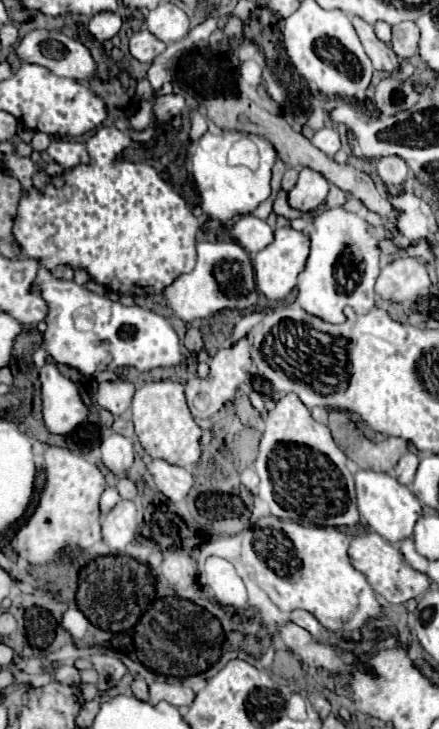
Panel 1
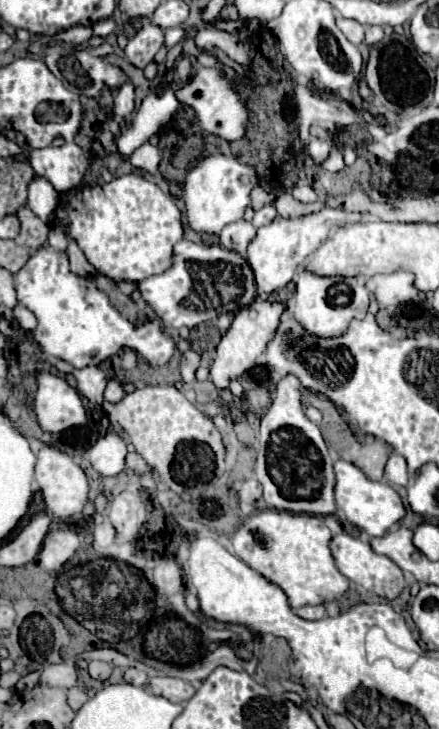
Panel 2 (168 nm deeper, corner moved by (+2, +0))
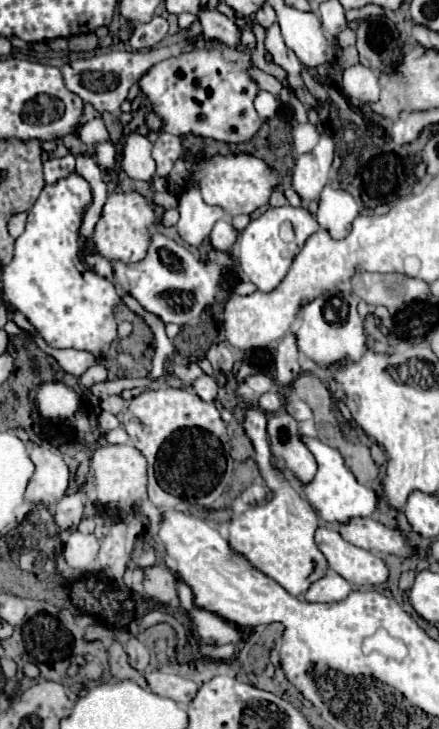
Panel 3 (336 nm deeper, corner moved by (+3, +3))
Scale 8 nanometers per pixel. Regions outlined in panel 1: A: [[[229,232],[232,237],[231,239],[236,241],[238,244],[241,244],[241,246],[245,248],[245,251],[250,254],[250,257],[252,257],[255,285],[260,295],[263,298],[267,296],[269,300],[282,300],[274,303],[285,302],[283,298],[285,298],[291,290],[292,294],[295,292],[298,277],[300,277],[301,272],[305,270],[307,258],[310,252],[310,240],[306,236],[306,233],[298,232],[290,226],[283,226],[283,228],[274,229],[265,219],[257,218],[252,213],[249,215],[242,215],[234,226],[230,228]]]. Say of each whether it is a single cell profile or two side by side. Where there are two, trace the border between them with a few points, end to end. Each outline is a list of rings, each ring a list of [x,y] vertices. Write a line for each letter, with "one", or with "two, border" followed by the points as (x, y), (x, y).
A: two, border (274, 229), (272, 240), (252, 257)

